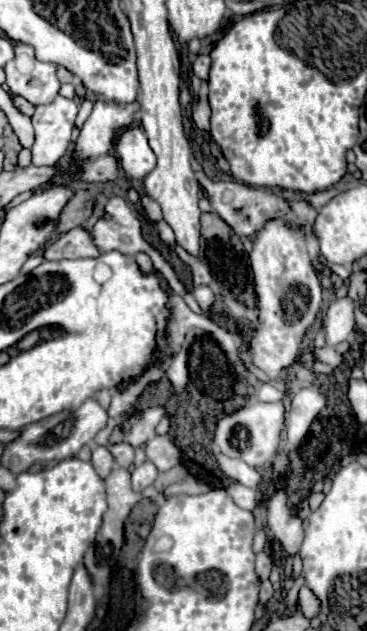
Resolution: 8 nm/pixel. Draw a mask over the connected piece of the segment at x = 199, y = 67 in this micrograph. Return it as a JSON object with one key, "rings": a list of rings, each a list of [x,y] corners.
{"rings":[[[196,54],[192,56],[192,70],[198,78],[208,78],[208,70],[210,70],[210,56],[204,54]]]}

